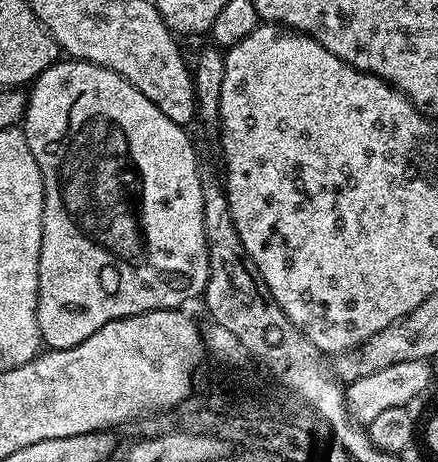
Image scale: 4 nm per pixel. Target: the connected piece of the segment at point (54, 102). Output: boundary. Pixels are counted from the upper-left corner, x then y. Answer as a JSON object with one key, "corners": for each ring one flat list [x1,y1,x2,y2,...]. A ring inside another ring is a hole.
{"corners":[[67,58,53,63,40,73,28,91,26,113,20,129,26,134,28,149,40,165,44,181,44,209,42,210,42,244,40,245,40,269,38,270,38,328,43,344,59,351,80,345,96,329,108,325,114,319,139,315,145,311,168,311,181,308,182,303,203,294,208,281,208,249,204,237,204,193,200,189,200,158,194,152,194,143,186,136,187,128,172,121,140,93,124,77,112,69,88,63,84,59]]}

